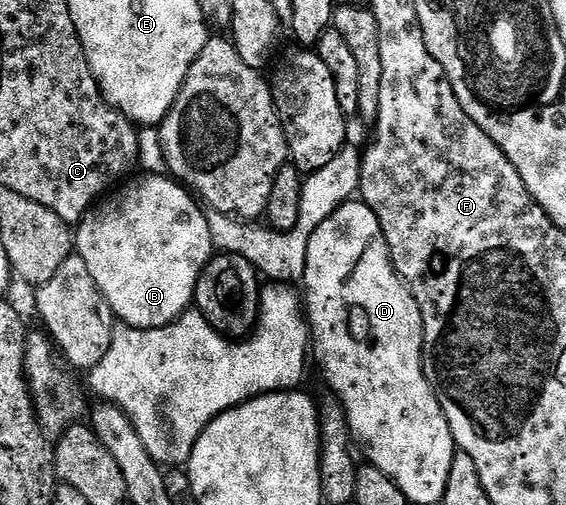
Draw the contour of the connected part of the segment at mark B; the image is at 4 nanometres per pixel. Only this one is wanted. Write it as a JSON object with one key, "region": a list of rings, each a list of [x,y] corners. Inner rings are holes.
{"region":[[[165,174],[140,175],[139,179],[131,178],[123,182],[117,190],[107,194],[97,206],[86,212],[76,227],[76,254],[82,258],[84,265],[88,265],[92,281],[96,281],[115,316],[127,327],[147,331],[166,327],[194,303],[198,278],[215,250],[206,220],[207,212],[200,206],[199,200],[183,184]]]}

